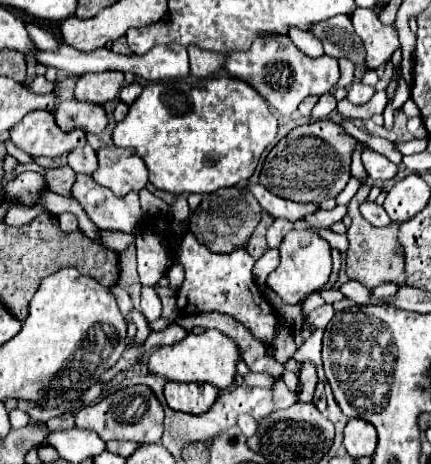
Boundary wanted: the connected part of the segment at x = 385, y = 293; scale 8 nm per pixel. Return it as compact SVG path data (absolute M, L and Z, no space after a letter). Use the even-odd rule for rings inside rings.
M381 284L379 288L373 288L371 290L371 298L373 300L389 300L391 296L395 296L399 290L397 284Z

